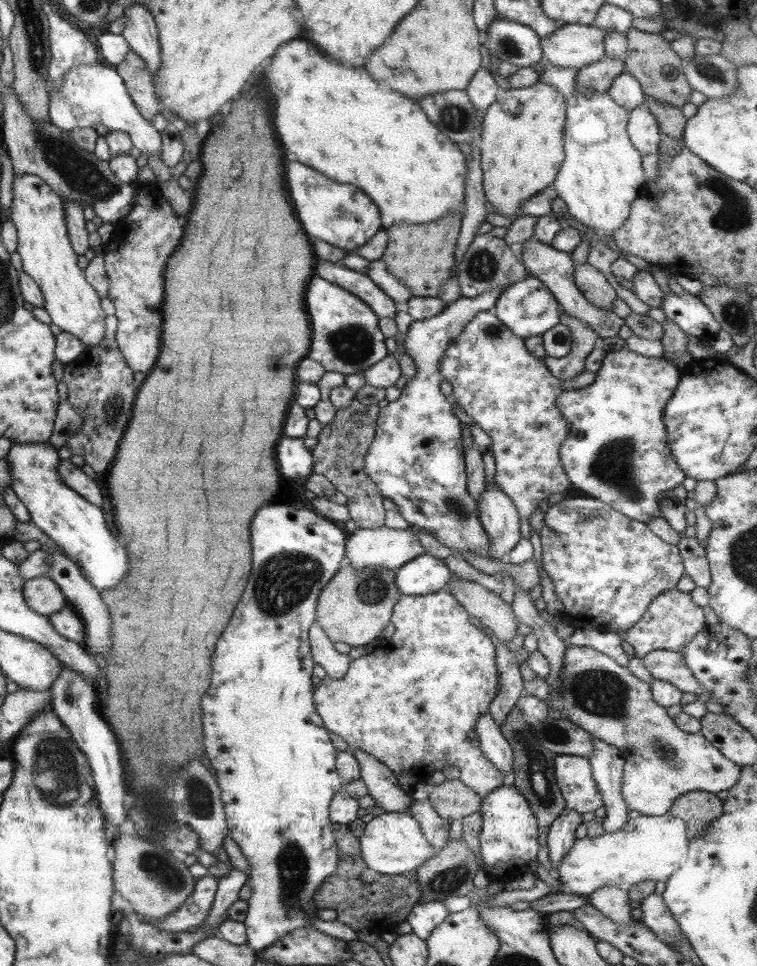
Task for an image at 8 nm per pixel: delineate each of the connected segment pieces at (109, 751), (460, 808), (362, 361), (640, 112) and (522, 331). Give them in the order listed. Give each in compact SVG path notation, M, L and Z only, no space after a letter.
M59 662L60 672L51 683L51 704L49 709L57 715L63 726L69 730L73 744L84 754L95 786L95 800L105 820L107 840L111 845L119 836L119 824L125 820L123 810L123 796L125 796L125 782L123 781L123 764L119 743L115 734L109 728L106 720L95 711L95 690L87 678L68 670L63 662Z
M461 778L445 779L429 787L428 801L437 816L452 821L469 816L479 809L481 798L462 783Z
M313 276L307 284L305 306L311 329L306 357L319 362L325 371L359 374L388 355L375 313L349 291Z
M645 107L628 111L625 131L635 150L641 154L657 153L659 140L663 136L659 134L655 117Z
M527 274L521 281L507 285L497 296L491 312L495 317L522 339L542 335L546 330L559 323L560 308L555 297L539 279Z

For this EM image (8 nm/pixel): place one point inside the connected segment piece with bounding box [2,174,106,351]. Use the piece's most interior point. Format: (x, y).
(43, 246)

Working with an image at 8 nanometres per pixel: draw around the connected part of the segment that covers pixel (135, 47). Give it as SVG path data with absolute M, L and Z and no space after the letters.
M133 4L124 8L121 36L129 50L137 54L147 66L151 78L159 67L158 30L152 14L144 5Z

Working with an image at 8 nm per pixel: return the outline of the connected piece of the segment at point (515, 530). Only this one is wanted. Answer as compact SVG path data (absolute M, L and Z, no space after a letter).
M485 480L476 509L479 521L489 541L488 558L499 560L507 557L509 551L522 537L519 532L519 514L503 490L495 482Z

